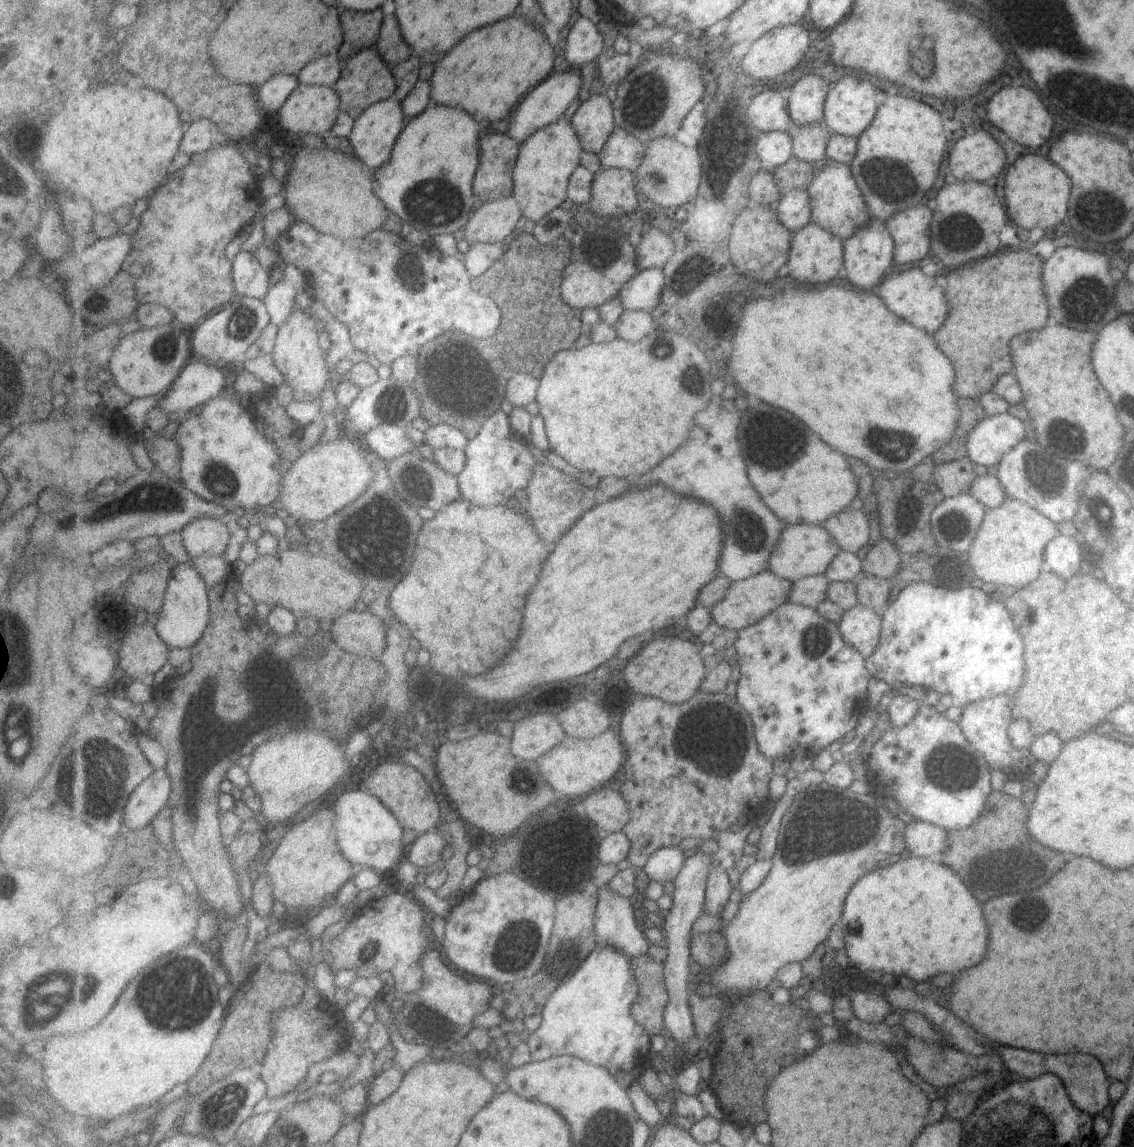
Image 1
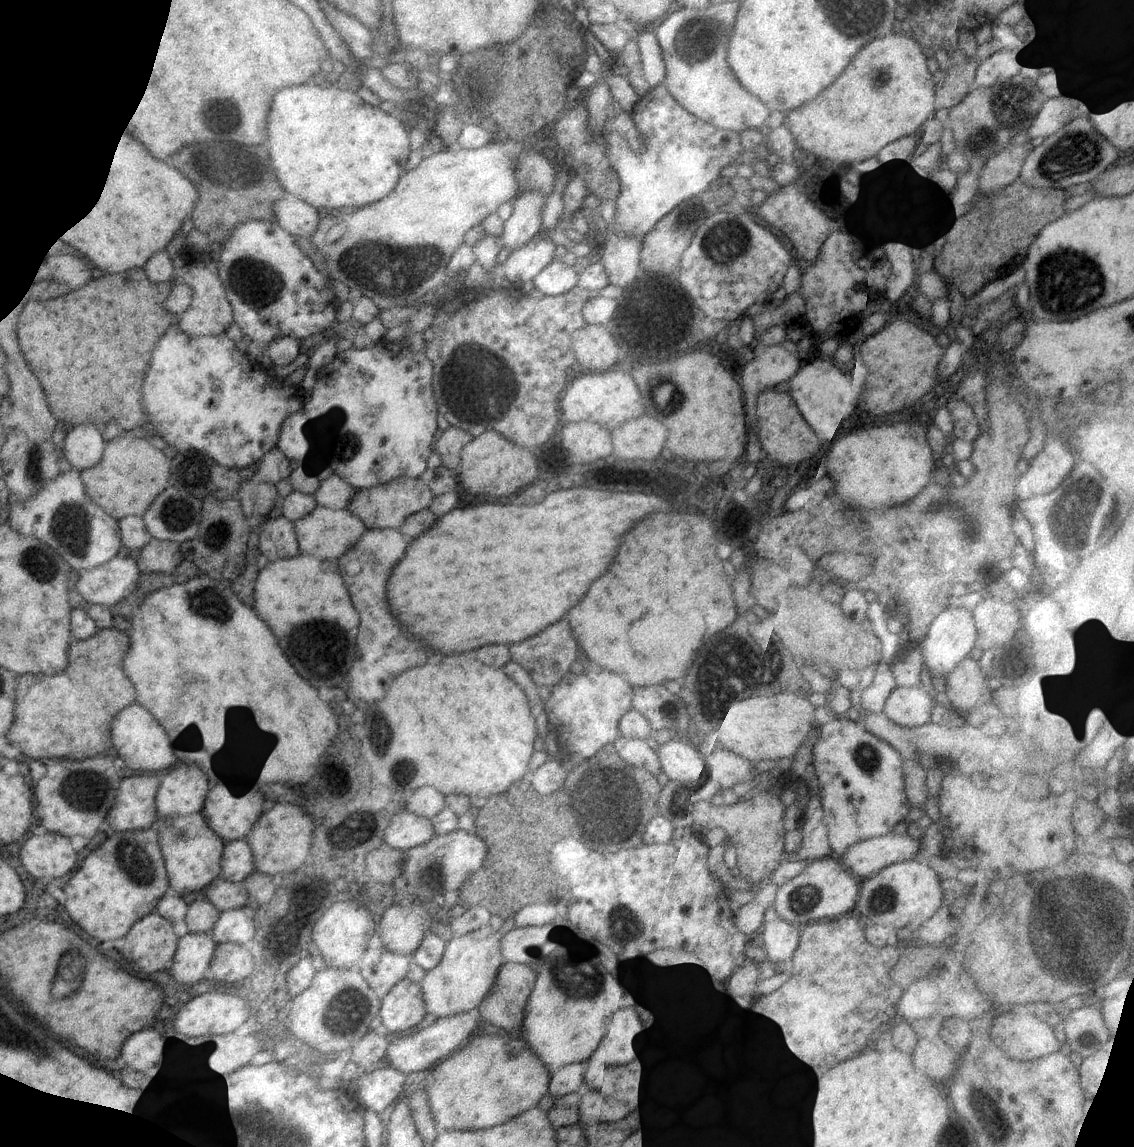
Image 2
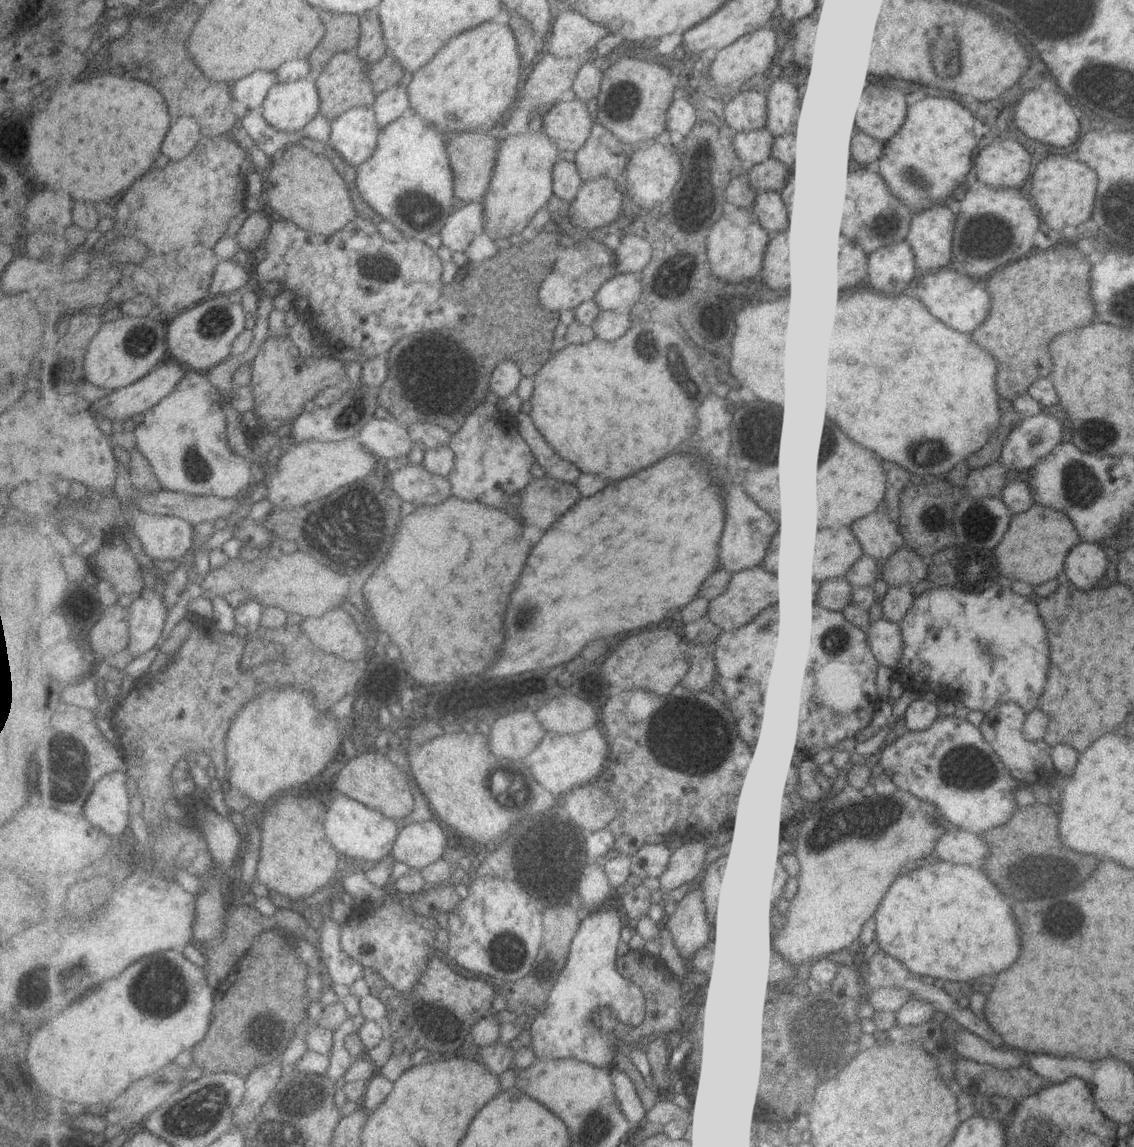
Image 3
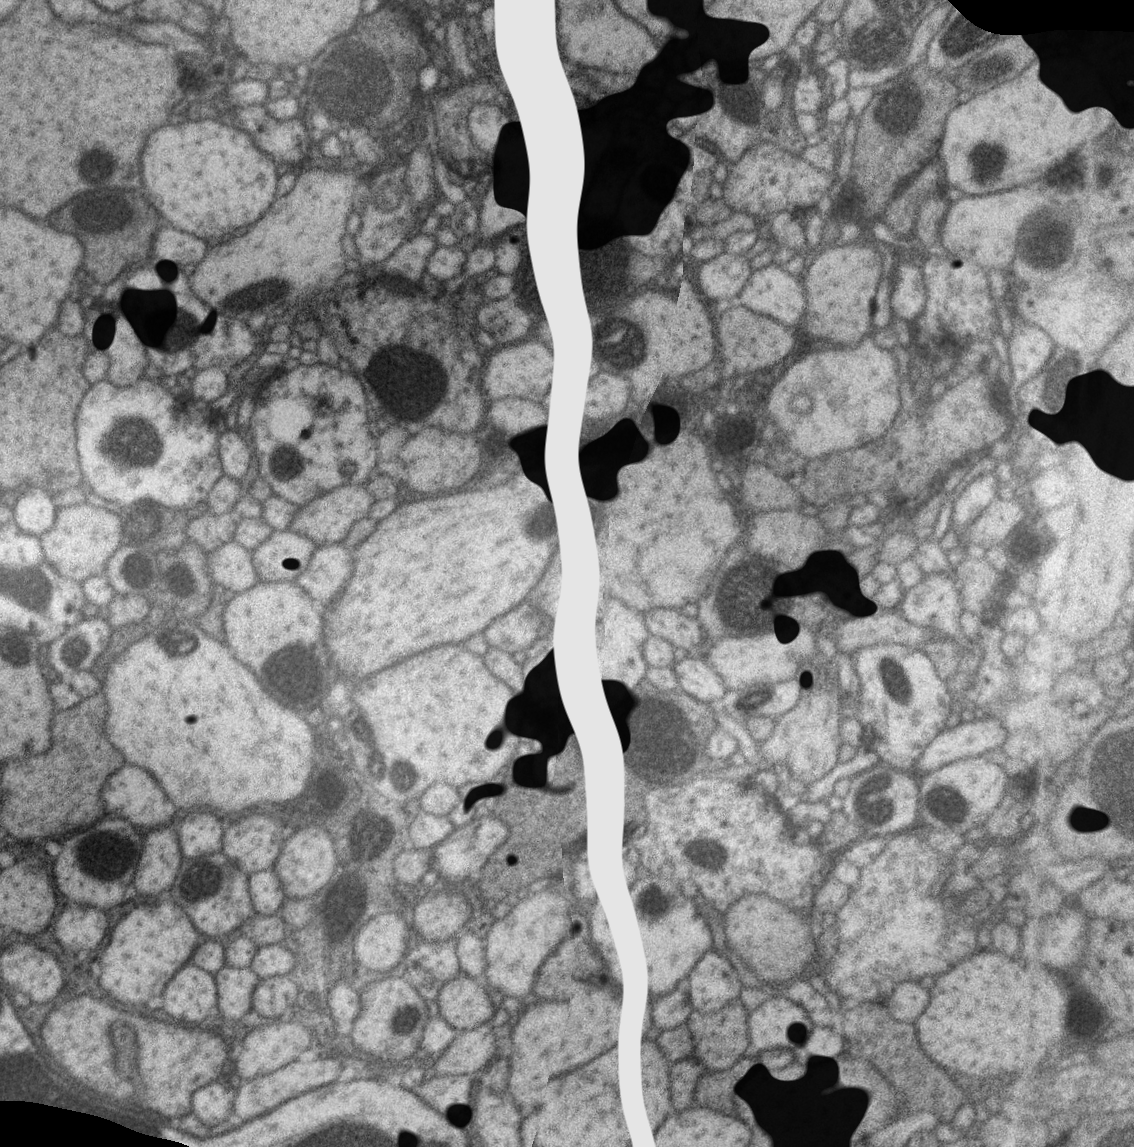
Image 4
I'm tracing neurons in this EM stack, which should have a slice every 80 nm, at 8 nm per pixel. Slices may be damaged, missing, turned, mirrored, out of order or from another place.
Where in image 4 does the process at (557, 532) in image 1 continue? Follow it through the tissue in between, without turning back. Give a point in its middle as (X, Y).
(514, 631)

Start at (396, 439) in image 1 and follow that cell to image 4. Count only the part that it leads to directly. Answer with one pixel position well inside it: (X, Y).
(694, 677)

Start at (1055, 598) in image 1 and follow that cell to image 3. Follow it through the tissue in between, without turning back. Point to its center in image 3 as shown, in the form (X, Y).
(1109, 652)

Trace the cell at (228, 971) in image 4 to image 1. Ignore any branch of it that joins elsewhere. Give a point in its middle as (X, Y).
(807, 102)

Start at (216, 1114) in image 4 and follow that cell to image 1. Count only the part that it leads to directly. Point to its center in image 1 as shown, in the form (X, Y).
(834, 0)

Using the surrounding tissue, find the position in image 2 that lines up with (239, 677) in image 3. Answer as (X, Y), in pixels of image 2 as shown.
(882, 549)

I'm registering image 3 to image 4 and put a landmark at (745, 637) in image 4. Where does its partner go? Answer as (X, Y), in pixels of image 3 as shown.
(352, 485)

